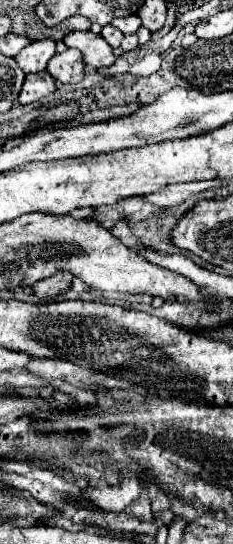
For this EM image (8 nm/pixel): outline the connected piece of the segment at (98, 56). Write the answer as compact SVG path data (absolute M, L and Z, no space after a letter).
M70 32L62 40L68 48L78 48L84 54L84 62L92 68L108 68L114 64L116 56L112 52L112 46L102 38L96 36L94 32Z

